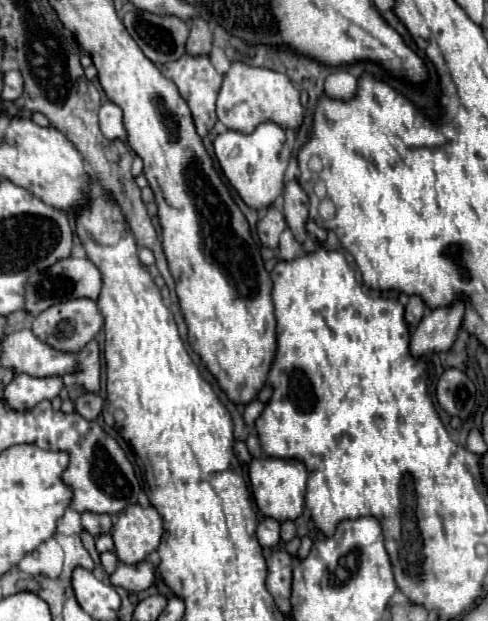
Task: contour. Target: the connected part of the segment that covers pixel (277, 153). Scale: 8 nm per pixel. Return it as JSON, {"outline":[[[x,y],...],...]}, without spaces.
{"outline":[[[262,122],[250,134],[242,134],[238,130],[226,130],[216,136],[214,152],[224,176],[238,192],[238,196],[246,202],[246,206],[254,210],[266,210],[276,200],[276,196],[282,194],[284,170],[290,158],[286,132],[282,126],[274,122]]]}

